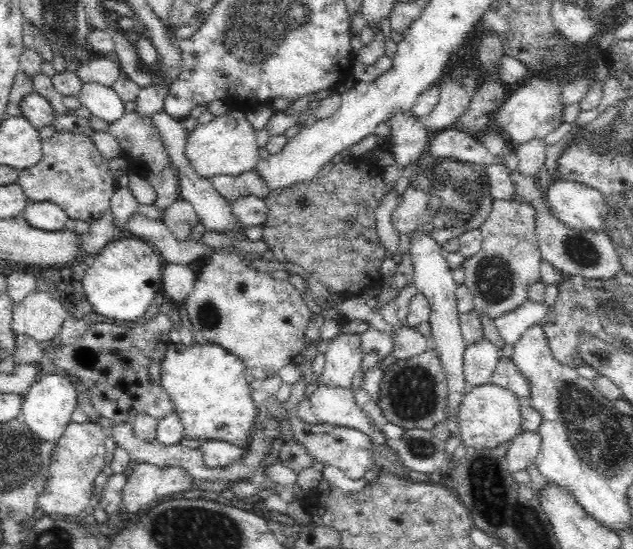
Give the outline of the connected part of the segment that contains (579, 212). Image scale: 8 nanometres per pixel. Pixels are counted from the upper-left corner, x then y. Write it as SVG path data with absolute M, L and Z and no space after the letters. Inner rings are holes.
M555 177L541 192L553 216L563 224L578 230L604 232L607 205L597 189Z

